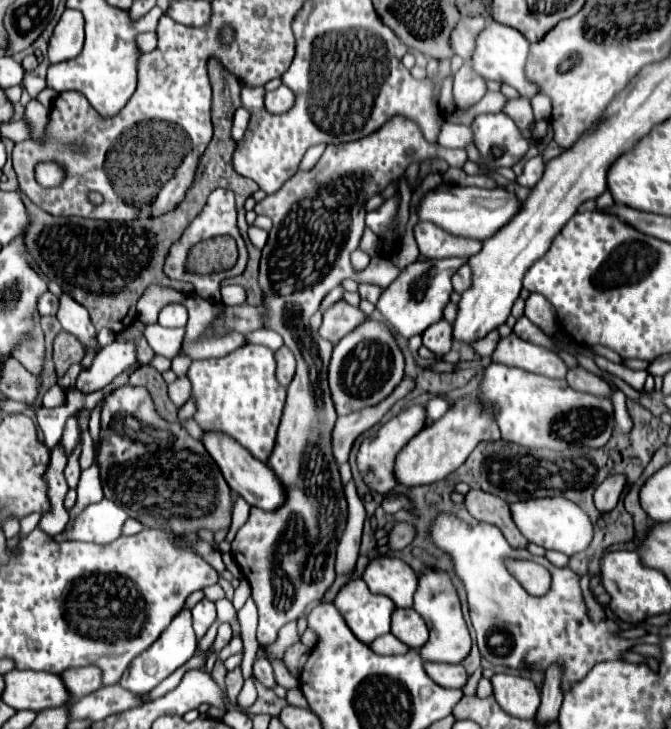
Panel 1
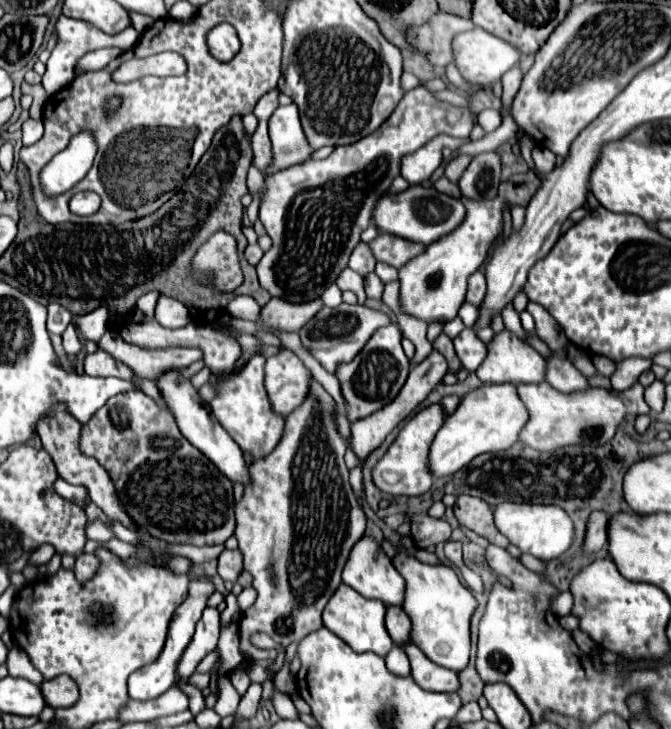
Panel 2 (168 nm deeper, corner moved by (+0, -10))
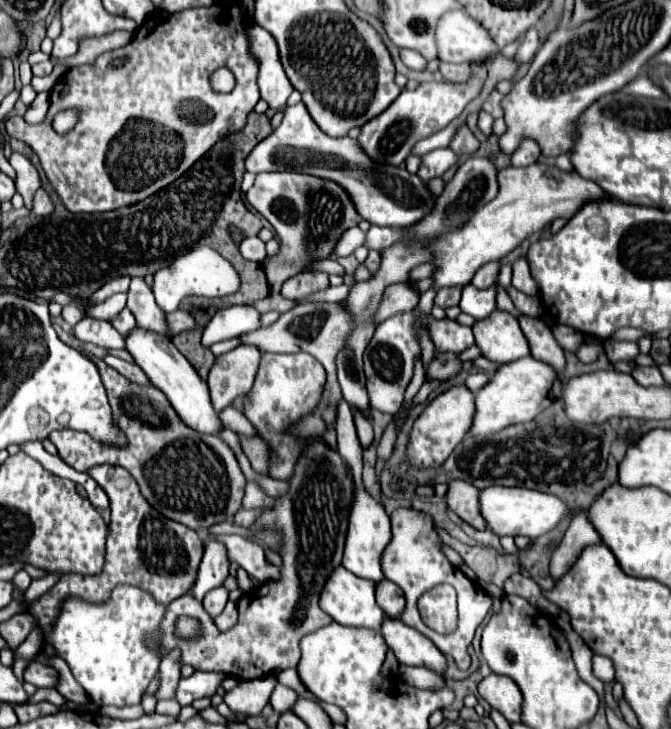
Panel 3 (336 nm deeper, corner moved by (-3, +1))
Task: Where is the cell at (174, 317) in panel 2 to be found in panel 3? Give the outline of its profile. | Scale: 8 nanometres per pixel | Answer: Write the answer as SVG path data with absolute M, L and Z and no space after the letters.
M198 247L198 249L192 249L190 253L184 253L182 257L178 257L174 261L174 265L170 265L168 269L160 269L154 275L152 291L154 291L158 307L164 313L172 313L178 309L180 301L188 295L205 295L207 298L224 297L224 295L234 293L238 289L238 285L240 285L238 273L222 255L218 255L210 247Z

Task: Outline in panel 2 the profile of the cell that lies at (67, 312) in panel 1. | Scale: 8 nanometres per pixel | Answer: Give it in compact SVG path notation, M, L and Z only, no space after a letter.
M97 350L95 354L85 356L85 372L89 376L115 376L121 380L131 380L131 376L133 376L129 366L113 360L103 350Z

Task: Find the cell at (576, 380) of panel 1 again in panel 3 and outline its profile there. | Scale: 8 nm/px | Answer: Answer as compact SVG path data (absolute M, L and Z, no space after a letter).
M522 315L518 321L526 339L530 341L532 357L548 363L550 367L554 367L558 375L562 375L566 369L566 357L564 349L558 345L558 341L552 335L552 329L542 319L532 319L526 315Z

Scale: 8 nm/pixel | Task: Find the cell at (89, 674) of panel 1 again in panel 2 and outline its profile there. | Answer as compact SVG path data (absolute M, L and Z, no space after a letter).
M57 676L55 680L43 680L43 698L51 708L67 708L73 706L79 698L79 688L69 676Z

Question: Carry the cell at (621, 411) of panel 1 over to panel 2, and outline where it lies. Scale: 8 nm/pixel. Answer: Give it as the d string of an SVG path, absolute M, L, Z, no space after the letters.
M633 356L633 358L625 358L625 360L617 362L615 366L617 368L611 374L611 386L615 390L623 390L623 388L633 386L637 382L639 374L651 368L651 360L649 358L637 358L637 356Z

